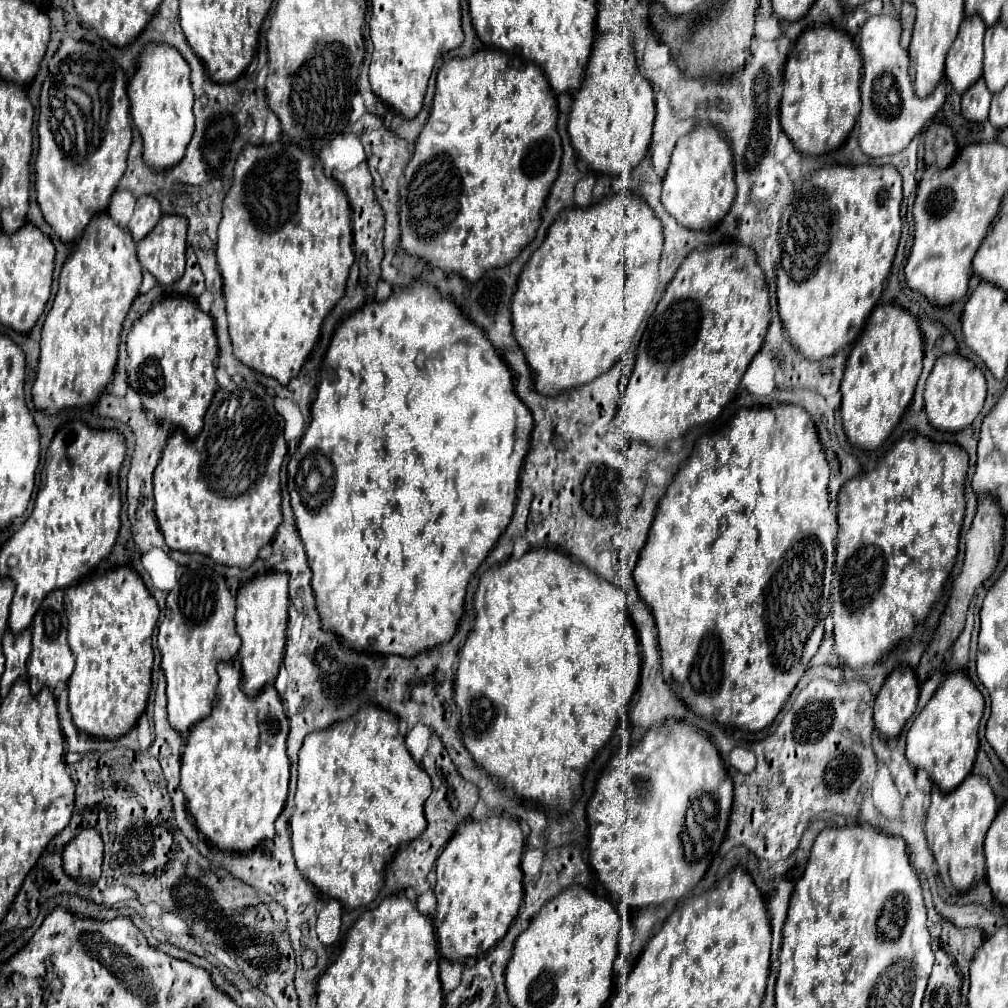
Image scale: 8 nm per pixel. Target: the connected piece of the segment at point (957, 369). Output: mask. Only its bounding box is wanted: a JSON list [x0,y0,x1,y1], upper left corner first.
[924,353,986,433]

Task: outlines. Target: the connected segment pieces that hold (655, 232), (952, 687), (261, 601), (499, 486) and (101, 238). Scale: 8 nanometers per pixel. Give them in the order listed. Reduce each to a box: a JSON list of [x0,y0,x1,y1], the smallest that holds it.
[[512,192,662,395],[906,671,984,791],[236,573,288,695],[288,279,532,657],[32,211,142,413]]

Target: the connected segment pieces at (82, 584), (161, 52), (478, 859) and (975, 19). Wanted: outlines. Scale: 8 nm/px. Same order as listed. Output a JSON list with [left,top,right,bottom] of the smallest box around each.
[[64,565,158,739],[128,45,194,169],[434,815,524,961],[946,15,986,93]]

